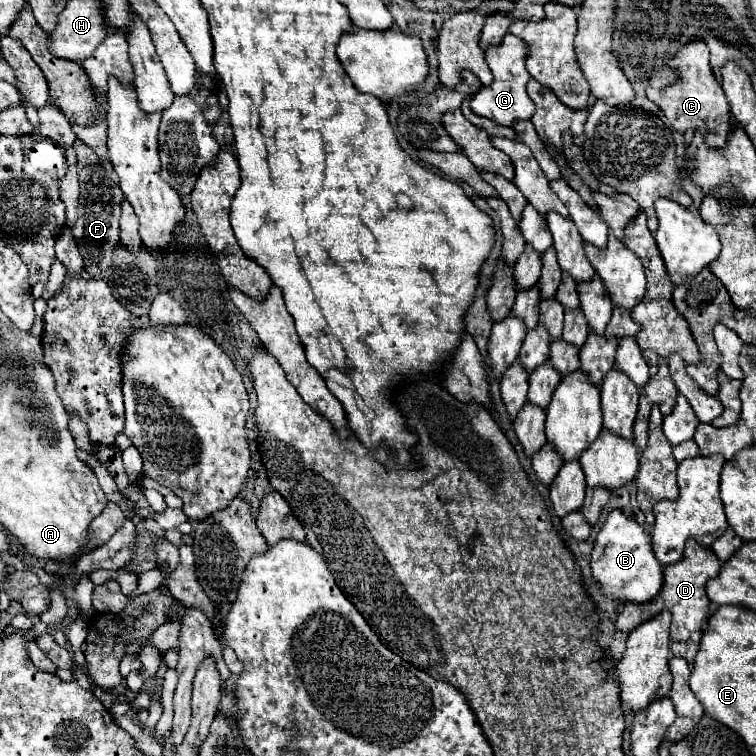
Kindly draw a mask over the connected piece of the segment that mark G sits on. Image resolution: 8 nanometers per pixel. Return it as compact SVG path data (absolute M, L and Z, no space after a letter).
M506 33L502 39L502 45L488 47L486 49L486 63L494 75L494 81L488 87L482 87L470 101L470 107L476 115L482 115L486 119L492 119L500 125L510 125L516 119L530 119L534 111L534 103L526 93L526 83L530 79L530 73L526 71L526 57L528 57L528 45L512 35Z

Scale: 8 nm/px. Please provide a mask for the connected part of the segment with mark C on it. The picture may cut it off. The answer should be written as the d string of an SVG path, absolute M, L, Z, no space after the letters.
M692 39L688 45L684 45L680 51L676 51L676 55L670 57L666 61L666 65L678 75L676 83L672 83L666 89L646 87L648 99L664 111L664 115L668 117L668 121L672 123L672 127L676 131L690 135L698 127L704 127L704 129L708 129L708 139L706 139L708 145L724 147L724 143L728 139L728 129L732 127L730 107L728 107L728 99L726 99L720 83L716 81L716 77L710 69L708 47L704 47L704 43L700 43L700 39Z

